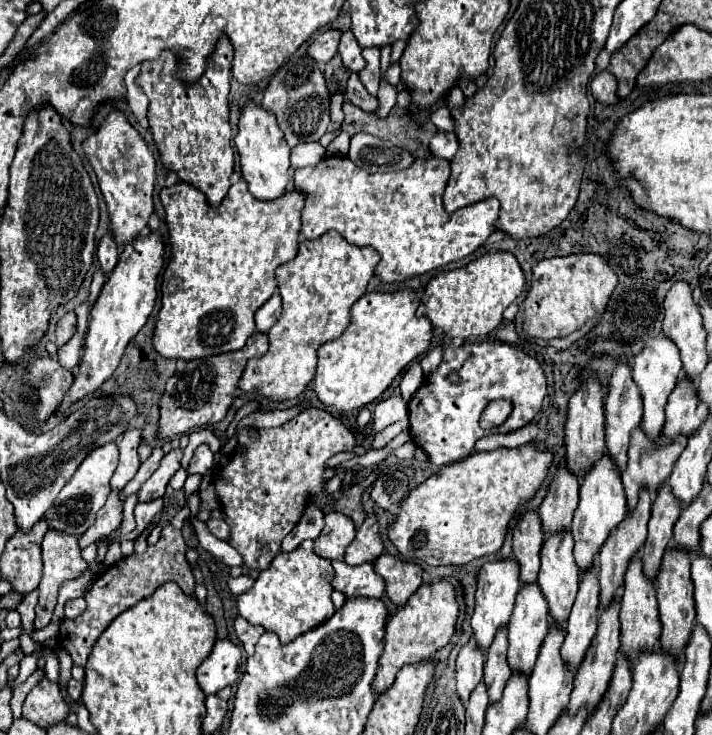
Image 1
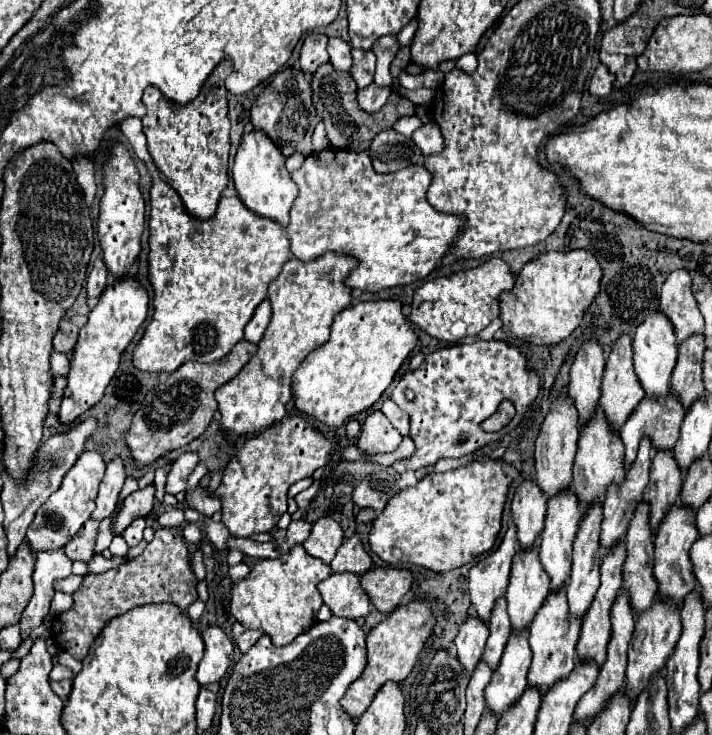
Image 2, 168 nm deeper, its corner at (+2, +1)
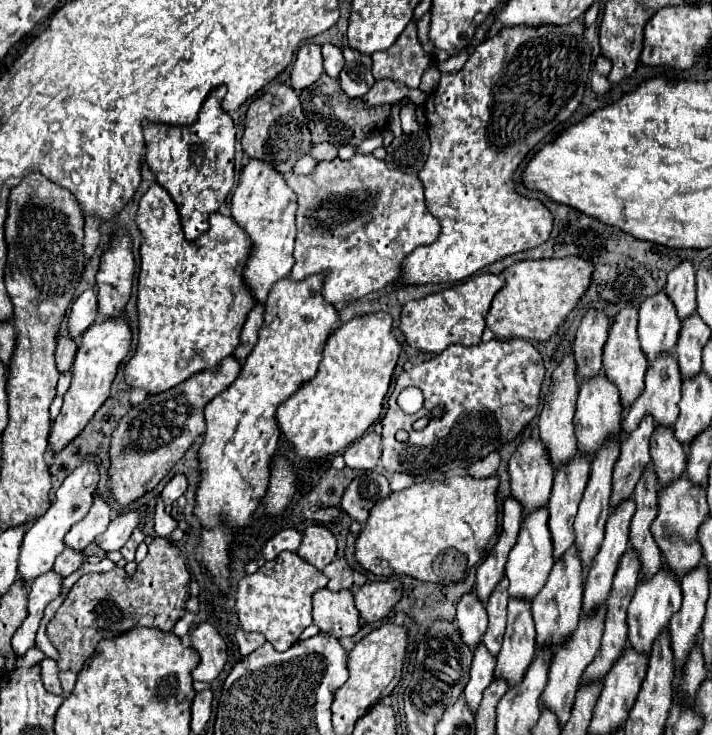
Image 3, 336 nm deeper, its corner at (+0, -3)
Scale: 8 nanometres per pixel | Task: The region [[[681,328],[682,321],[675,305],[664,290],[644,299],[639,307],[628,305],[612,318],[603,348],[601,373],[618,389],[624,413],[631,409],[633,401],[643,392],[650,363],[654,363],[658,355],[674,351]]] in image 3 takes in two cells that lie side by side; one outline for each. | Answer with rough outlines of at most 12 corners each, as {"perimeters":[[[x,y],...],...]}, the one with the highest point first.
{"perimeters":[[[660,290],[638,307],[648,362],[674,351],[682,321]],[[638,307],[611,320],[602,371],[624,413],[643,392],[650,362],[638,338]]]}

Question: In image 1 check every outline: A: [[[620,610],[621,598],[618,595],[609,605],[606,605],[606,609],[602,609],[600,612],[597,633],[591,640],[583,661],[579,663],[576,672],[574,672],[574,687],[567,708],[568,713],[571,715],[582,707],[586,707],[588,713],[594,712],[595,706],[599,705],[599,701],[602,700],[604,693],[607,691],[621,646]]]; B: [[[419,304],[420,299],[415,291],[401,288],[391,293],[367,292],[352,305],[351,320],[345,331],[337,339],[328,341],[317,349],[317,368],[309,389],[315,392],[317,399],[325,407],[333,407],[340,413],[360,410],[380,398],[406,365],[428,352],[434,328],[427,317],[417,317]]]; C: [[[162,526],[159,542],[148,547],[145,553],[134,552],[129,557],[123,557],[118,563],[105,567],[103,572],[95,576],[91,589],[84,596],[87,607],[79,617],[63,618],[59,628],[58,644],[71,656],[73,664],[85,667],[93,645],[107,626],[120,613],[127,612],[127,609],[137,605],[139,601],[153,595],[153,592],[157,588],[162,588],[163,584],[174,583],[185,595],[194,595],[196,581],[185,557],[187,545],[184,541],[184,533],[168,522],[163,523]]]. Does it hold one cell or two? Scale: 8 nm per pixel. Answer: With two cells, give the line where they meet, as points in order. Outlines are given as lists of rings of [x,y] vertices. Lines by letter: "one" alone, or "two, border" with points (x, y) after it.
A: one
B: one
C: one

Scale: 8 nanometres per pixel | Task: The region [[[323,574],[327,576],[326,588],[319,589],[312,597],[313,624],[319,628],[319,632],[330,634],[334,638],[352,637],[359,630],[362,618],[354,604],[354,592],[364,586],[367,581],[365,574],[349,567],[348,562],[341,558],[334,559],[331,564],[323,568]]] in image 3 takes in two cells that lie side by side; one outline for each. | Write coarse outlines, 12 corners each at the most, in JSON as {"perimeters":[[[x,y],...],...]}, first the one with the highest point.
{"perimeters":[[[343,558],[323,568],[331,592],[354,593],[368,583]],[[350,590],[313,593],[320,633],[355,635],[362,622]]]}

